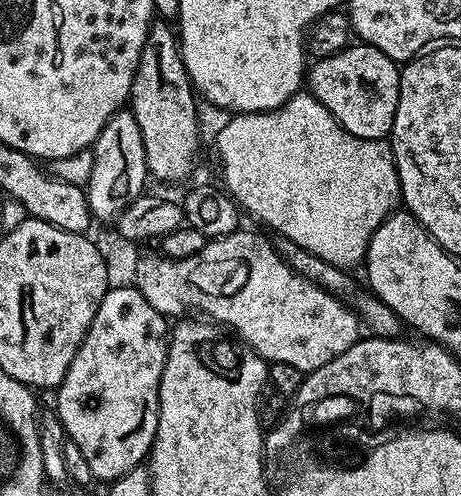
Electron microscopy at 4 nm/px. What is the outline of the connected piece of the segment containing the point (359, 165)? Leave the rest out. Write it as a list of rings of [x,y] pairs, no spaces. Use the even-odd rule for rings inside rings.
[[[305,89],[292,95],[281,107],[259,113],[247,113],[246,115],[237,113],[226,119],[229,120],[217,131],[217,155],[221,158],[221,175],[225,178],[224,190],[233,196],[242,212],[246,216],[254,215],[259,222],[266,223],[273,231],[278,231],[276,234],[280,238],[295,241],[295,245],[303,245],[303,249],[315,253],[315,257],[323,257],[323,261],[327,261],[331,265],[342,269],[353,269],[356,263],[358,266],[365,258],[375,229],[379,229],[381,222],[398,210],[401,203],[401,186],[393,156],[392,142],[385,139],[360,139],[347,133],[347,129],[343,129],[343,125],[339,121],[335,121],[335,117],[331,117],[329,110]]]

